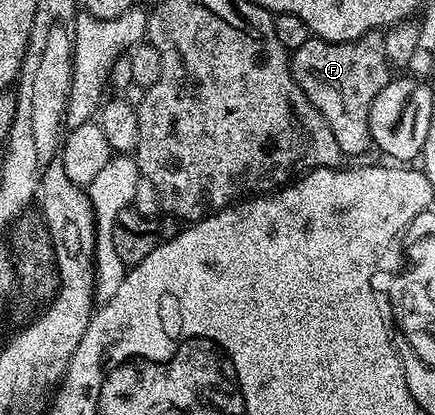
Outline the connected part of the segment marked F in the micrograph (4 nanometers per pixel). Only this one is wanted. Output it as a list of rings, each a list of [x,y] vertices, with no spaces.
[[[369,33],[350,43],[330,43],[326,39],[310,37],[302,49],[291,52],[290,66],[302,93],[306,93],[314,109],[322,113],[326,125],[330,125],[330,133],[334,133],[334,141],[338,141],[341,156],[360,155],[373,146],[370,105],[374,105],[374,97],[386,89],[390,78],[384,44],[375,34]]]

